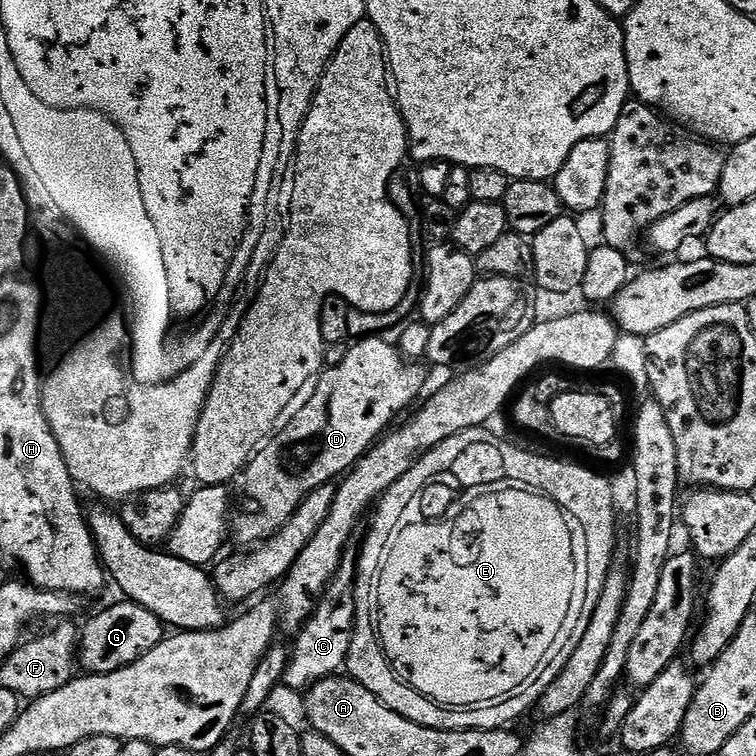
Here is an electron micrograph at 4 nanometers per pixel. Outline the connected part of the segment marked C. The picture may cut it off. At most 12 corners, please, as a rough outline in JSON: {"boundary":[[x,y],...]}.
{"boundary":[[345,555],[295,633],[283,687],[307,690],[347,665],[355,555]]}

